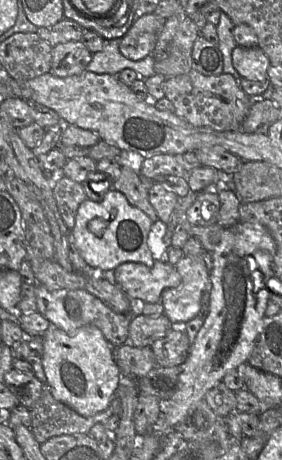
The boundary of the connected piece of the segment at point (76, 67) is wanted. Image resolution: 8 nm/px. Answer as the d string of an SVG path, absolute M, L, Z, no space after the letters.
M69 41L52 47L50 72L57 77L68 77L86 71L92 53L82 41Z

